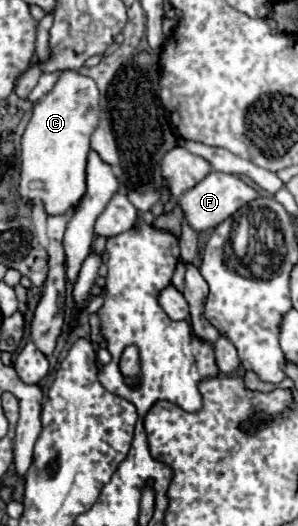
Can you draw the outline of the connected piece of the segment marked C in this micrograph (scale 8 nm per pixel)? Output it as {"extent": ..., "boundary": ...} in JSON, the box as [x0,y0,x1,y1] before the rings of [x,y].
{"extent":[18,72,98,214],"boundary":[[[62,72],[56,86],[34,106],[34,114],[22,136],[22,172],[18,194],[26,202],[42,200],[48,214],[70,212],[86,192],[86,158],[90,152],[90,136],[98,126],[98,88],[96,82],[78,72]]]}

